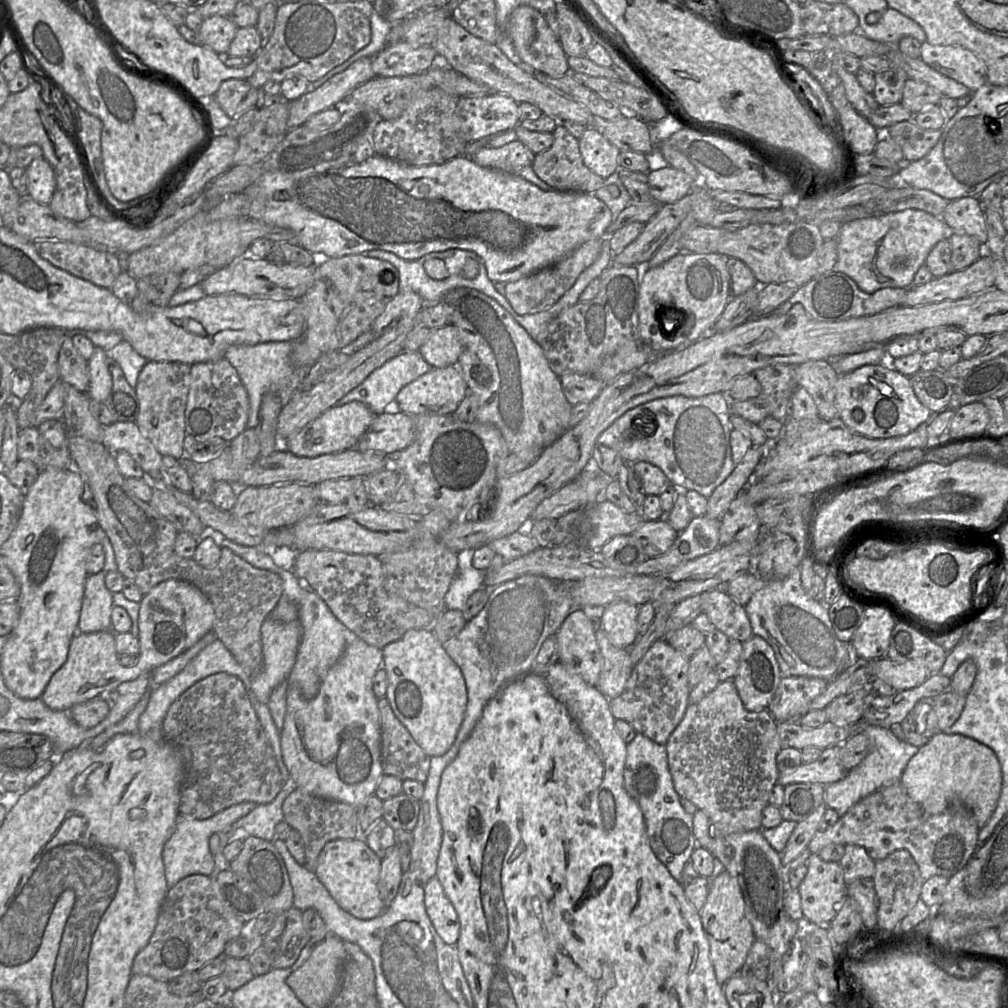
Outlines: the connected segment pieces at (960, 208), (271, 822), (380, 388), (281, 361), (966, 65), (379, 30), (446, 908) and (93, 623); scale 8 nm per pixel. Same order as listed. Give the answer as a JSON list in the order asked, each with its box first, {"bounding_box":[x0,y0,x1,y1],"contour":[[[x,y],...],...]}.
[{"bounding_box":[941,197,988,245],"contour":[[[977,197],[950,201],[941,218],[952,233],[975,237],[982,245],[988,240],[984,208]]]},{"bounding_box":[232,777,296,841],"contour":[[[289,777],[271,802],[259,804],[247,815],[232,824],[233,838],[238,835],[250,835],[273,841],[275,839],[275,826],[283,821],[284,818],[282,811],[283,801],[296,788],[296,783]]]},{"bounding_box":[334,351,432,415],"contour":[[[402,351],[373,370],[334,406],[358,401],[365,404],[375,415],[381,414],[405,385],[432,369],[419,351]]]},{"bounding_box":[224,341,309,428],"contour":[[[292,341],[265,342],[255,345],[232,345],[226,350],[224,358],[236,369],[248,394],[249,413],[246,428],[256,428],[258,426],[260,404],[265,393],[274,392],[278,394],[284,405],[289,397],[297,390],[302,380],[309,372],[309,369],[307,368],[297,368],[292,364],[291,351]]]},{"bounding_box":[920,44,987,91],"contour":[[[921,44],[920,59],[942,75],[977,91],[987,81],[985,63],[971,51],[959,46]]]},{"bounding_box":[309,8,394,91],"contour":[[[372,8],[371,13],[371,39],[368,45],[364,48],[356,52],[353,56],[351,56],[348,60],[346,60],[341,65],[335,67],[331,71],[329,71],[325,76],[320,78],[317,81],[310,83],[309,91],[313,91],[320,86],[322,86],[326,81],[331,79],[338,73],[343,72],[346,70],[351,64],[356,62],[357,60],[364,58],[364,57],[374,57],[376,56],[381,50],[383,50],[388,41],[388,34],[392,28],[394,23],[390,23],[384,20],[381,16],[377,14],[376,11]]]},{"bounding_box":[424,876,460,945],"contour":[[[436,876],[426,884],[424,903],[437,934],[446,944],[456,945],[460,935],[459,918]]]},{"bounding_box":[77,573,113,633],"contour":[[[107,573],[88,575],[77,633],[95,633],[111,630],[113,593],[106,587]]]}]

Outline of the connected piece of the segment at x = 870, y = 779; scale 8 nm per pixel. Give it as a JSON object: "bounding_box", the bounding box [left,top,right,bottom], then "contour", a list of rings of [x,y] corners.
{"bounding_box":[824,725,919,816],"contour":[[[861,725],[855,733],[863,733],[870,741],[870,751],[857,766],[847,772],[839,781],[825,786],[824,803],[826,807],[843,816],[855,803],[876,790],[899,782],[909,760],[918,752],[919,747],[899,740],[889,728]]]}

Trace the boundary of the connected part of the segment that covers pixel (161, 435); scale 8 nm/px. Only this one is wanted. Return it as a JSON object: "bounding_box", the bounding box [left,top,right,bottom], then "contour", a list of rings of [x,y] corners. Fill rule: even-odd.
{"bounding_box":[135,361,191,460],"contour":[[[147,361],[140,371],[135,387],[139,401],[136,424],[141,434],[168,460],[185,457],[185,408],[191,382],[190,366],[180,362]]]}

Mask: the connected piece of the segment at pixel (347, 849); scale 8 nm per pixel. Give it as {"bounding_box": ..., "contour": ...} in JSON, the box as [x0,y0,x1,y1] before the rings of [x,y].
{"bounding_box":[313,836,384,920],"contour":[[[362,836],[335,839],[324,845],[313,871],[343,910],[358,919],[369,920],[384,911],[384,902],[379,891],[381,861]]]}

